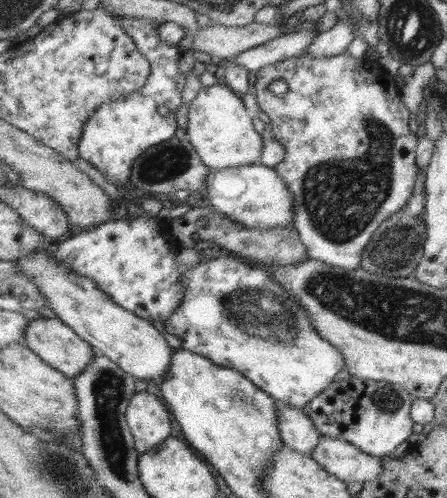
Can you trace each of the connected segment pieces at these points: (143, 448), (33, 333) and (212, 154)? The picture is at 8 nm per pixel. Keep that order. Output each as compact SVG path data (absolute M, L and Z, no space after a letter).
M147 391L133 395L126 410L126 419L140 454L161 445L173 432L169 410L157 396Z
M34 319L26 328L22 342L25 347L34 350L45 362L49 362L55 370L73 378L81 374L92 362L97 351L94 346L81 338L67 323L61 319Z
M227 85L201 87L189 104L189 127L186 139L199 160L209 169L255 165L260 155L262 138L253 129L252 116L247 114L238 94Z

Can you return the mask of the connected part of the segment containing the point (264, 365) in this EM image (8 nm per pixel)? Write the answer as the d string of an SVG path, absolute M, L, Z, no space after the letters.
M228 254L208 262L197 263L182 276L186 295L166 320L165 330L182 340L181 348L203 355L222 367L239 371L245 378L275 400L286 402L303 411L306 404L322 392L343 366L339 351L323 340L312 327L302 306L290 298L259 266L244 258Z

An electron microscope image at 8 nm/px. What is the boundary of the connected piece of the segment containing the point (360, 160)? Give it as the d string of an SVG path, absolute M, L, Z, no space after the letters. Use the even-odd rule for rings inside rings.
M347 51L337 56L329 56L329 58L307 58L307 56L300 55L299 57L283 59L282 61L259 67L256 71L253 71L253 76L255 76L255 81L253 82L255 102L259 109L269 118L266 128L270 131L270 136L273 136L284 150L283 158L275 166L272 166L272 169L275 170L278 177L283 181L284 186L292 194L291 228L298 234L307 257L345 270L353 270L359 267L363 249L374 230L379 226L380 222L389 218L405 204L405 201L411 196L416 179L417 168L414 158L417 141L416 135L409 133L409 127L407 127L409 114L400 99L401 87L397 86L394 77L383 71L372 58L366 56L351 58ZM280 78L285 81L287 90L281 96L277 96L269 90L268 86L271 82Z

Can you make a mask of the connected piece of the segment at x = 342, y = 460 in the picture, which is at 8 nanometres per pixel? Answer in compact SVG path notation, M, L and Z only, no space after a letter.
M321 435L318 443L310 450L315 460L327 473L343 482L371 482L381 474L381 460L361 453L352 444L338 438Z

